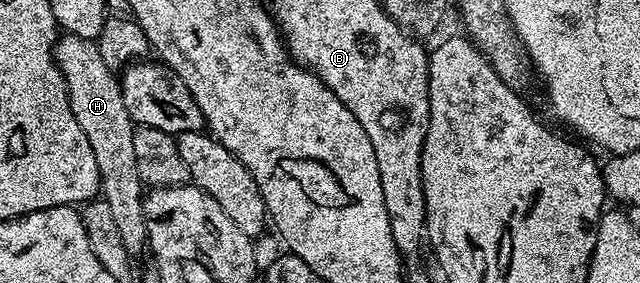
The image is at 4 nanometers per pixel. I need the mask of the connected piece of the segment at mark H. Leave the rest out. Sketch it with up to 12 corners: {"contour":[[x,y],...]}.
{"contour":[[99,42],[52,48],[101,198],[131,257],[147,248],[134,124]]}

